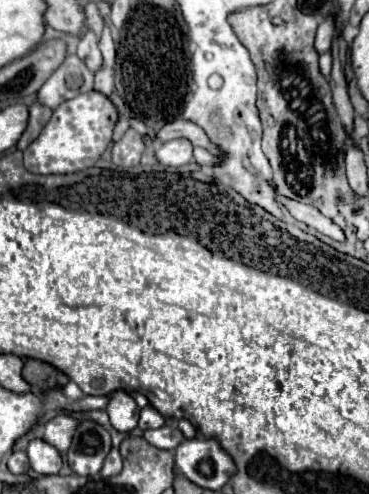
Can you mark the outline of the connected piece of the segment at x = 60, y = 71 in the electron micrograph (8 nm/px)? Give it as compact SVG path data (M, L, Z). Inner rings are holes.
M67 56L65 62L51 74L39 90L39 102L57 108L63 100L93 90L93 72L77 56Z

